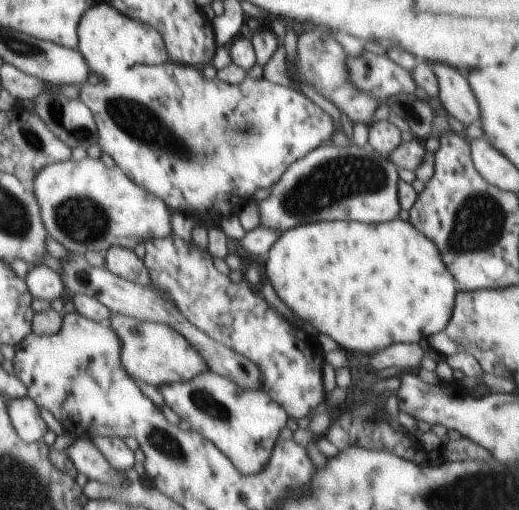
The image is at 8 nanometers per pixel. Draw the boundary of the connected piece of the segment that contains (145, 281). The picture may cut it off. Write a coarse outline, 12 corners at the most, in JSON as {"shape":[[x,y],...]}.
{"shape":[[113,246],[106,267],[121,278],[153,285],[145,261],[131,249]]}

